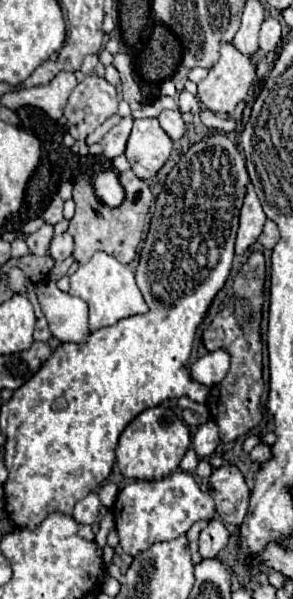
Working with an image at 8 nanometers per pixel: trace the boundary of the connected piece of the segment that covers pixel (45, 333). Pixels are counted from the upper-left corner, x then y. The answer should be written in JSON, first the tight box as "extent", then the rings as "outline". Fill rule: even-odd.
{"extent":[34,317,52,341],"outline":[[[38,317],[38,323],[36,323],[36,331],[34,331],[34,339],[36,341],[48,341],[52,337],[50,329],[48,329],[48,323],[44,317]]]}

